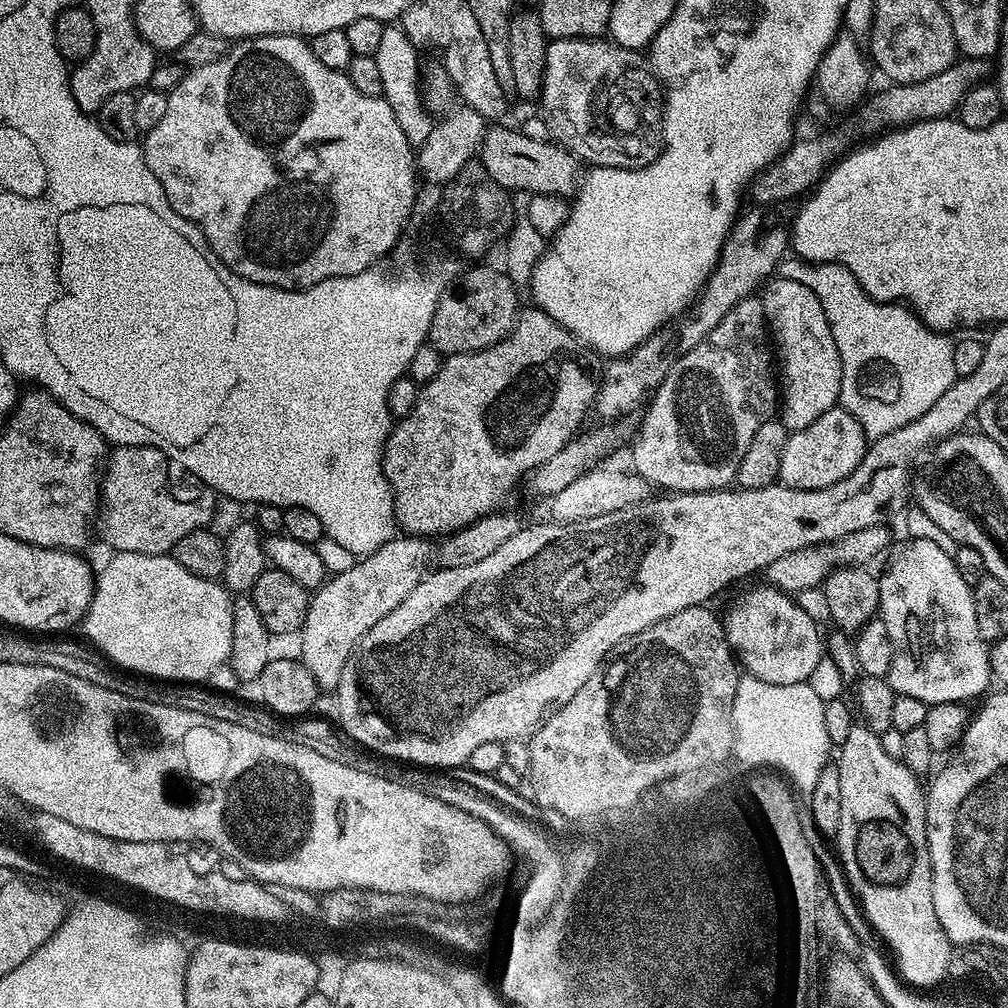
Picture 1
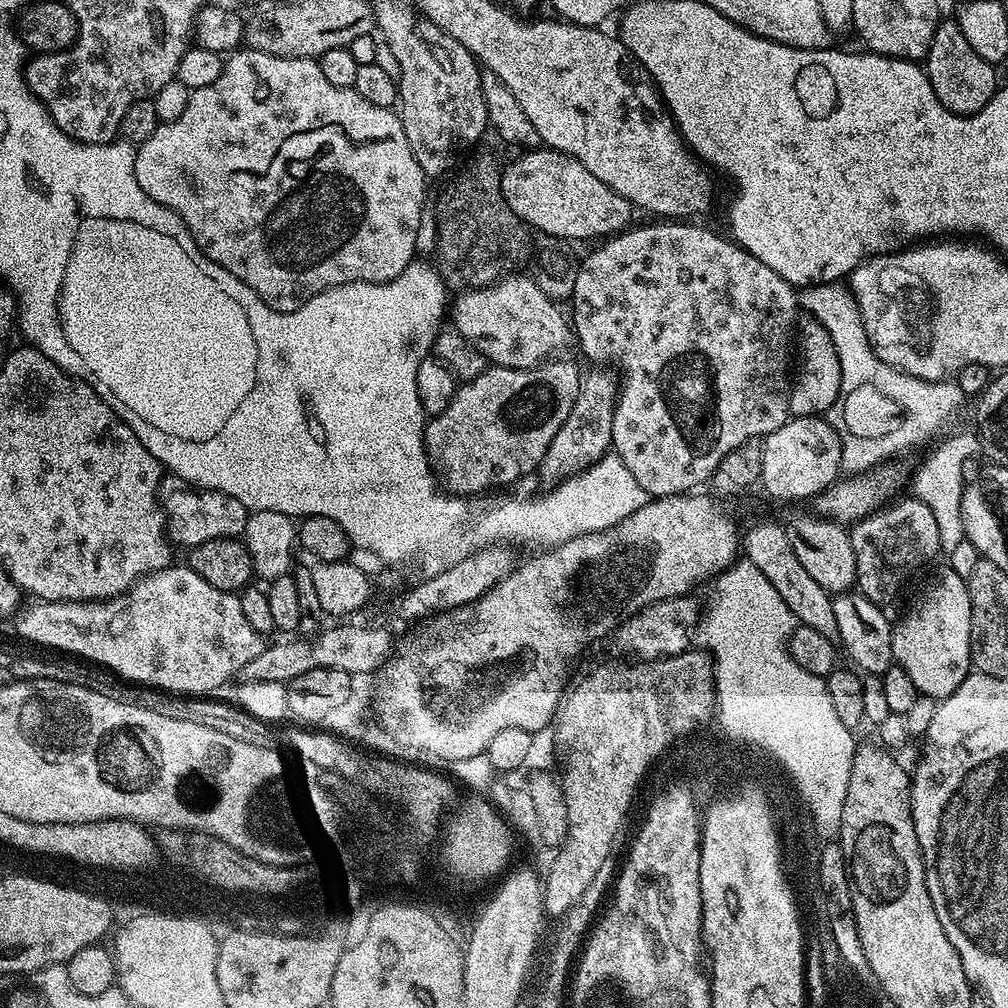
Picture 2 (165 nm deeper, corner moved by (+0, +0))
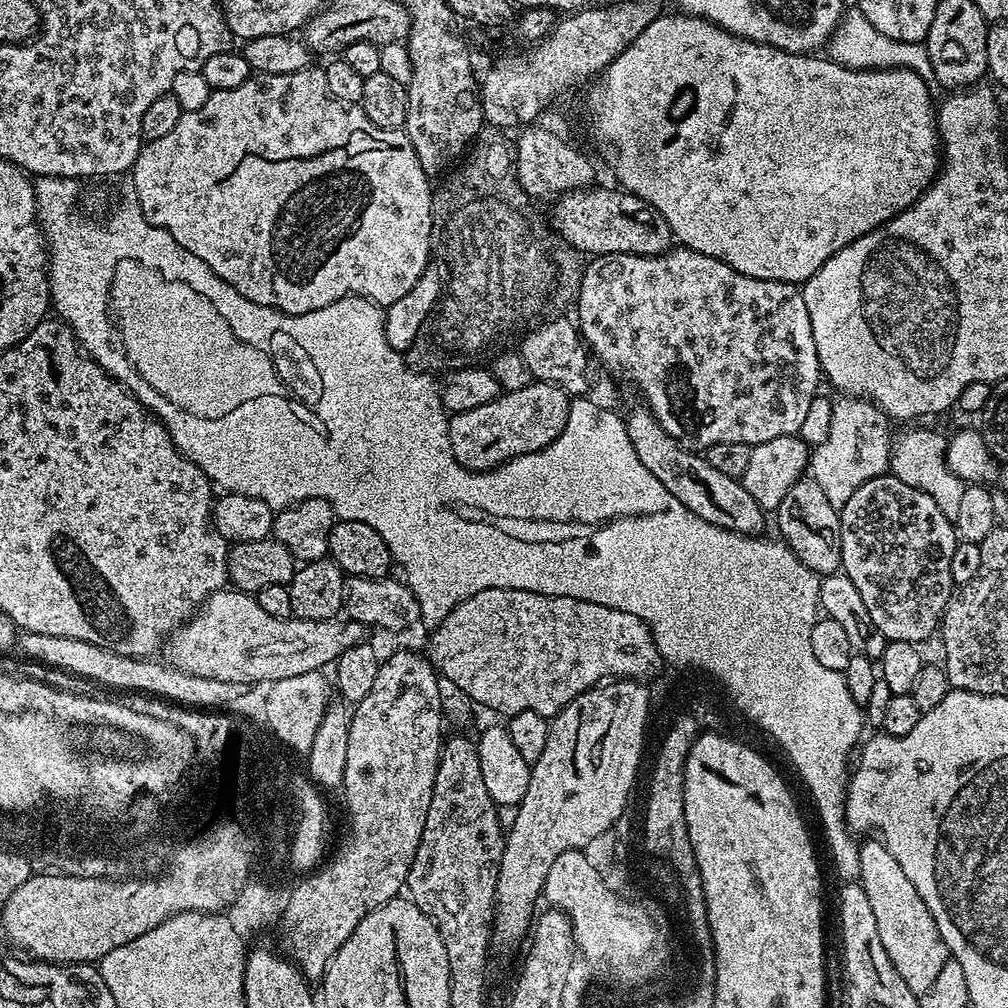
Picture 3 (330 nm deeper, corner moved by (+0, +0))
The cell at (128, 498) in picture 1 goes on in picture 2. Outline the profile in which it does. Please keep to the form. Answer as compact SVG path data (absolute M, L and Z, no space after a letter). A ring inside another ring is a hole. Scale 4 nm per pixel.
M171 474L160 481L160 505L164 507L169 541L176 546L181 544L184 550L214 538L243 537L250 511L242 506L242 502L238 502L238 498L230 498L221 492L197 490Z

